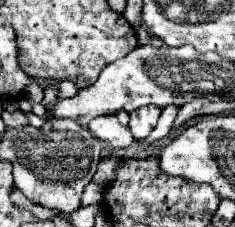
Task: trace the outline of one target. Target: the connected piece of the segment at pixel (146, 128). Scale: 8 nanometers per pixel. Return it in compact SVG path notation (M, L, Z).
M146 105L146 107L140 107L140 109L132 111L128 127L130 127L134 139L148 137L150 131L156 127L158 117L160 117L160 109L156 109L154 105Z

